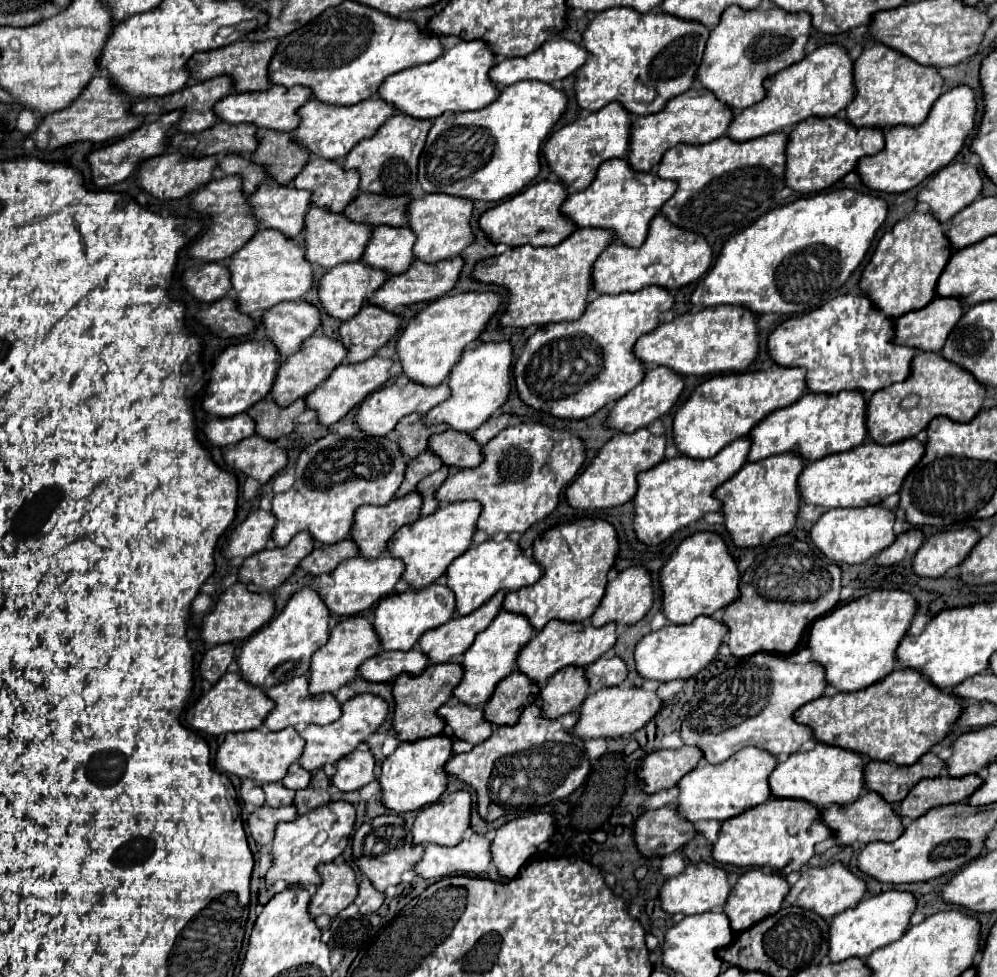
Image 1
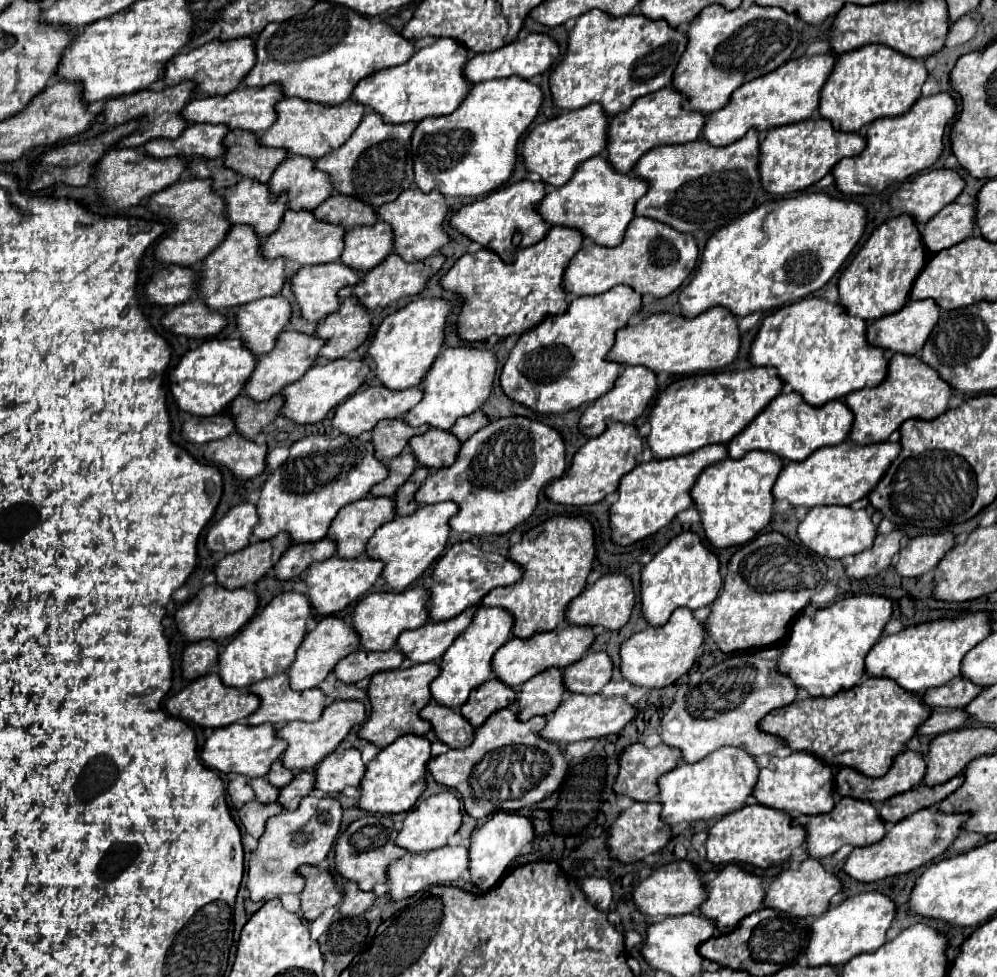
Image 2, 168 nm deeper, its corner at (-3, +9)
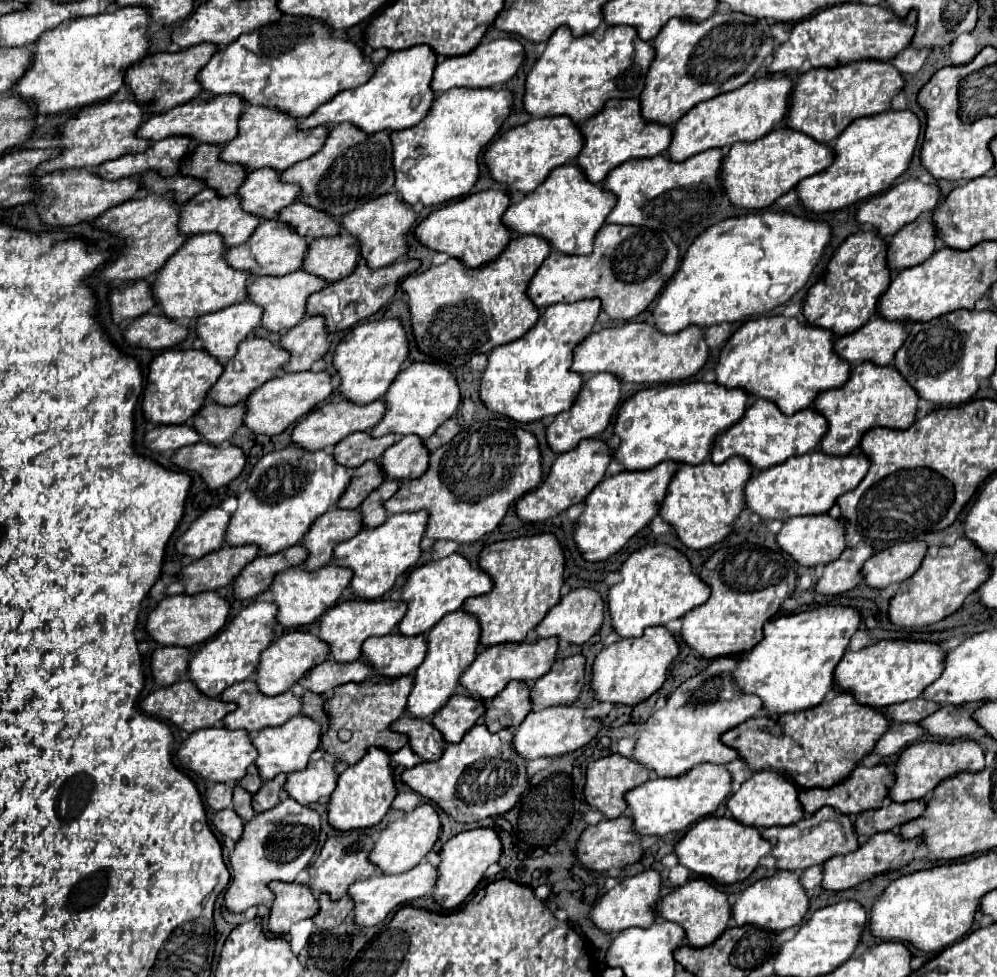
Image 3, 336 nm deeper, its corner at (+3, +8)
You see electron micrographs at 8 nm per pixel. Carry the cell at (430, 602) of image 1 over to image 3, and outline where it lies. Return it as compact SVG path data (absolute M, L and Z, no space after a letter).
M350 600L330 608L320 622L320 638L330 644L336 662L354 662L362 658L362 644L370 636L392 634L406 614L402 600Z

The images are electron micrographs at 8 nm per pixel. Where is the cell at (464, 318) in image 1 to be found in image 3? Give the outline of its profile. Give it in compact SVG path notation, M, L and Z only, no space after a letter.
M398 318L368 320L354 326L338 344L334 354L334 368L340 374L340 392L354 404L370 404L384 398L398 372L410 360L410 340Z

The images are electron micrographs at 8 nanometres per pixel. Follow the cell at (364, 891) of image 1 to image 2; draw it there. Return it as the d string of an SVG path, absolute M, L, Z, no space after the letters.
M348 881L344 885L344 891L342 891L342 901L338 903L338 911L344 915L344 917L356 917L356 915L362 915L366 909L372 907L374 903L374 893L364 893L356 887L354 881Z

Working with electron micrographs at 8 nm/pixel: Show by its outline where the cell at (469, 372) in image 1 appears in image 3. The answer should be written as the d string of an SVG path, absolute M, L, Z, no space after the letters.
M414 362L398 374L398 380L390 386L390 392L384 396L388 412L382 422L370 432L372 436L384 434L416 434L422 440L432 436L448 418L452 418L462 402L460 386L456 376L436 362Z

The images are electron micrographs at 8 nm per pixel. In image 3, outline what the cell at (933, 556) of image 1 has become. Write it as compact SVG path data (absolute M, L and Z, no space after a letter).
M906 540L876 552L862 568L866 584L872 588L886 588L894 582L908 580L920 568L926 550L928 546L924 540Z

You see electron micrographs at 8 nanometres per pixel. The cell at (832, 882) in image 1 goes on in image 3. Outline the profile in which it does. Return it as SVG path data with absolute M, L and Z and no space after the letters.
M780 870L774 876L762 878L756 884L752 884L750 888L746 888L742 892L742 896L734 902L732 918L738 926L756 924L760 928L780 932L780 930L800 924L804 914L808 912L808 906L810 906L810 896L806 894L804 886L800 884L800 876L790 870Z

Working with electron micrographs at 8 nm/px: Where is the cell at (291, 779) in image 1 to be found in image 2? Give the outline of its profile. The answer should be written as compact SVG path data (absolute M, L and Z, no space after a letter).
M282 761L272 763L272 767L270 767L268 775L266 775L268 783L272 783L272 785L276 785L276 787L284 787L284 785L288 785L288 783L292 781L292 777L294 777L294 773L288 771L288 769L282 765Z

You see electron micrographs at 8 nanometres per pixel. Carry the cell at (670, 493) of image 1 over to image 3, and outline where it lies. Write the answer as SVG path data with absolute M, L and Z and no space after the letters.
M662 462L648 472L620 472L602 480L584 500L586 510L574 530L574 540L582 556L590 562L606 560L616 554L636 532L648 526L652 518L658 516L660 504L666 498L670 480L674 478L678 466L678 462Z

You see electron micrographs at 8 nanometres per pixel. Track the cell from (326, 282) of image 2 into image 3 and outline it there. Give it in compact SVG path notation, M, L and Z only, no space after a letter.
M298 270L298 272L286 274L286 276L256 276L248 286L248 294L250 294L252 302L256 302L258 306L264 308L262 326L272 332L284 332L284 330L294 328L300 320L306 318L308 296L318 292L324 286L328 286L328 280L322 280L310 272Z

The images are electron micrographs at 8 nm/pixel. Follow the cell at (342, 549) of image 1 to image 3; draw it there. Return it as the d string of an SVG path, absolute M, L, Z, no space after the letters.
M296 544L294 548L288 548L286 552L260 554L236 578L234 596L240 600L258 596L260 592L264 592L272 586L272 580L278 572L282 572L290 566L300 566L306 562L306 558L308 558L308 550L300 544Z

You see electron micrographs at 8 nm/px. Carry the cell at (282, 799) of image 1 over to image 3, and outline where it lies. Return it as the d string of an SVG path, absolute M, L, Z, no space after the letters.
M240 784L234 786L234 806L232 806L242 820L252 820L254 818L254 808L252 808L252 794L246 792Z

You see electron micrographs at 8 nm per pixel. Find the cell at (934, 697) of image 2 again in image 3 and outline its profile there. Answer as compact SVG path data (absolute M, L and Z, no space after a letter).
M920 696L916 700L892 704L892 706L884 708L884 712L890 720L896 720L896 722L920 722L926 716L934 714L938 708L940 708L940 704L934 704L930 700L922 700L922 696Z

